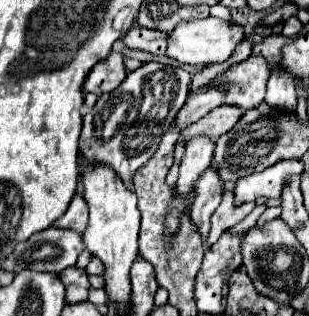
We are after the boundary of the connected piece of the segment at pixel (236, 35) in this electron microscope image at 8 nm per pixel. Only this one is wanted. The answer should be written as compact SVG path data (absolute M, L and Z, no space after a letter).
M205 18L205 20L189 20L175 26L173 32L167 32L167 52L165 56L179 64L209 64L209 62L225 62L235 46L243 38L243 28L237 24L227 24L221 18Z

